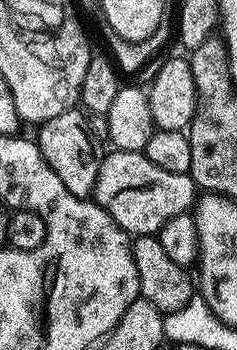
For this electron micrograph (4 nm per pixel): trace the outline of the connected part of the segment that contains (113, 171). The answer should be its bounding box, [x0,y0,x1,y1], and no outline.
[95,151,199,237]

